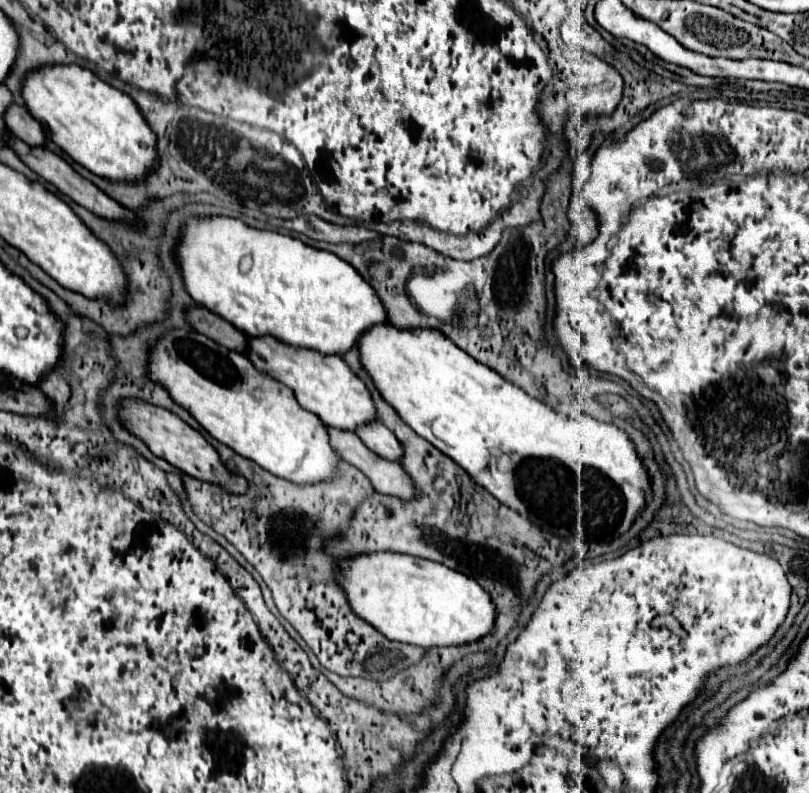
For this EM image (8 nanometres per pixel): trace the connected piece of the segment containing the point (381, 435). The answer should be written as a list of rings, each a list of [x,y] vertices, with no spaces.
[[[372,422],[368,426],[358,428],[356,434],[380,458],[390,460],[390,462],[400,462],[404,458],[404,448],[400,446],[400,442],[396,440],[396,436],[384,424]]]

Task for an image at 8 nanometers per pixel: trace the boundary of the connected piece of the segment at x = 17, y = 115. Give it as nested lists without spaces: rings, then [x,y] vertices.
[[[12,104],[12,108],[8,108],[6,112],[8,116],[4,116],[6,126],[12,130],[12,134],[30,144],[30,146],[46,146],[46,134],[42,130],[42,126],[28,114],[26,108]]]

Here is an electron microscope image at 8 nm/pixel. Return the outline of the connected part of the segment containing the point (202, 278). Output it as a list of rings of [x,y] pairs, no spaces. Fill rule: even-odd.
[[[216,216],[188,220],[178,246],[178,262],[190,296],[214,314],[232,322],[232,326],[246,336],[272,336],[288,346],[332,356],[354,348],[372,326],[388,324],[388,314],[384,314],[384,304],[376,298],[376,290],[372,290],[348,262],[336,258],[332,252],[306,246],[296,238],[268,230],[254,230],[236,218]]]

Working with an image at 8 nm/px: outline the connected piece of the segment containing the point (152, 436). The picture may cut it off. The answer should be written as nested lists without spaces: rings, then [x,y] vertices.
[[[126,400],[122,404],[120,414],[126,422],[126,428],[132,434],[142,438],[156,456],[164,458],[166,462],[170,462],[172,466],[176,466],[184,474],[198,478],[198,480],[204,480],[204,482],[210,482],[210,484],[216,484],[216,486],[220,486],[220,488],[224,488],[226,492],[232,492],[232,494],[246,494],[248,492],[248,480],[244,476],[230,472],[224,466],[224,462],[220,460],[218,450],[212,444],[208,444],[198,430],[190,428],[176,414],[172,414],[164,408],[144,404],[140,400]]]

